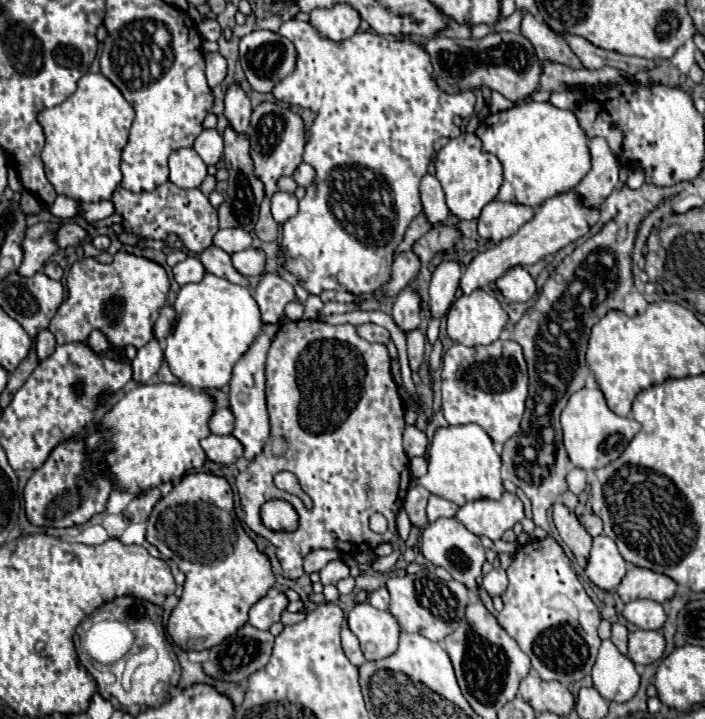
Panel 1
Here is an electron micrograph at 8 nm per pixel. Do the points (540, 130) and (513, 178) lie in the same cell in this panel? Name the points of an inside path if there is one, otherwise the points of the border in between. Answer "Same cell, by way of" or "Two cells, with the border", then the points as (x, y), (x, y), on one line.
Same cell, by way of (516, 153), (509, 176)

